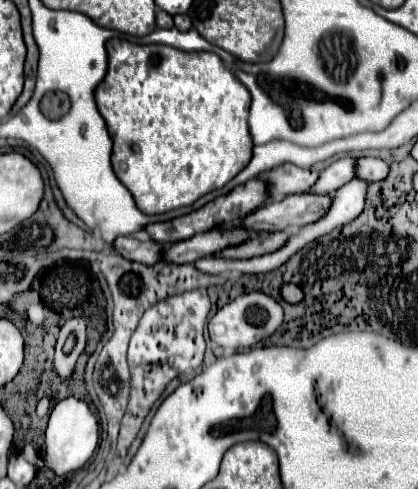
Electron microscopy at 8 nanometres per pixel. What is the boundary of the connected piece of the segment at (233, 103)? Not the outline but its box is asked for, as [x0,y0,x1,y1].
[96,39,252,215]

